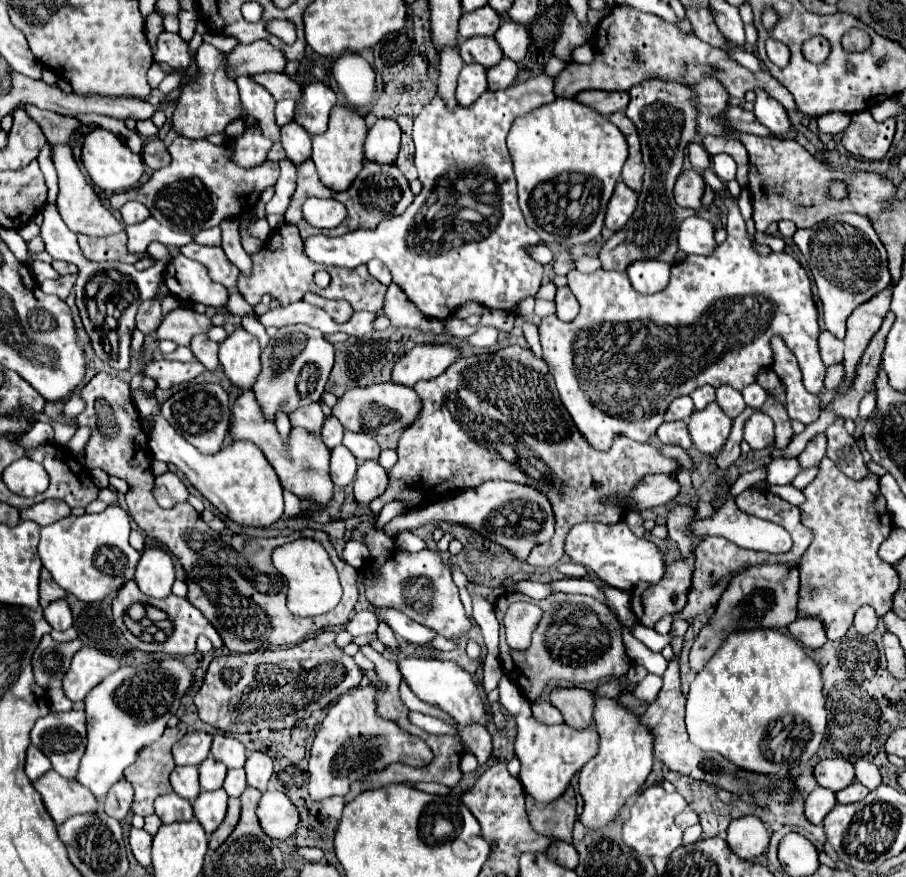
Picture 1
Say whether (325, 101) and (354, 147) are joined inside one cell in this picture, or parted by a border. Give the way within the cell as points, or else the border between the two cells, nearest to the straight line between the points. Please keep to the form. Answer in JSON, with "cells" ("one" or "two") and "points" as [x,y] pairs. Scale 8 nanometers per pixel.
{"cells":"two","points":[[311,136],[322,135],[324,132],[326,132],[326,130],[328,129],[330,112],[334,109],[334,106],[337,106],[339,103]]}

